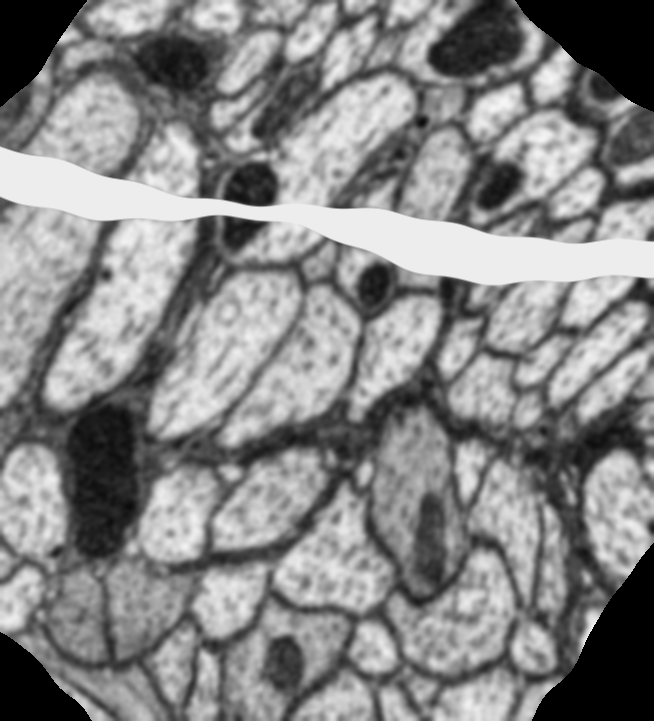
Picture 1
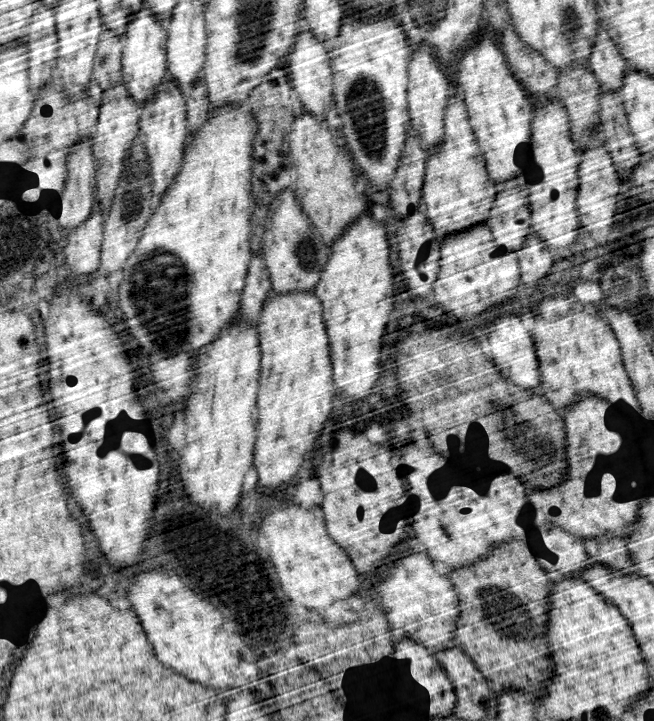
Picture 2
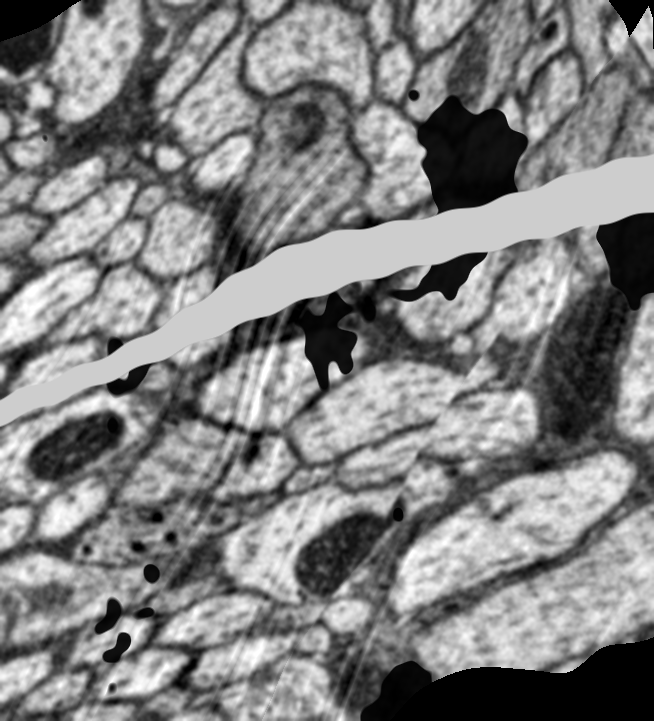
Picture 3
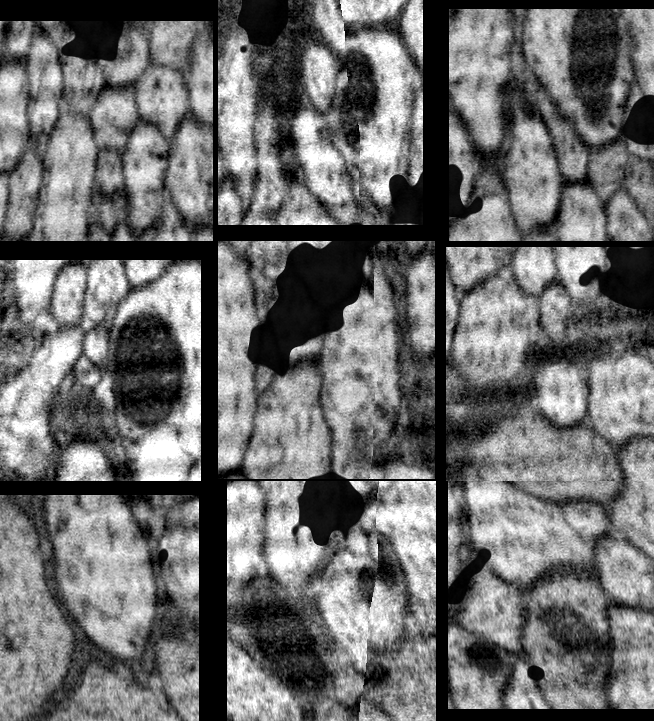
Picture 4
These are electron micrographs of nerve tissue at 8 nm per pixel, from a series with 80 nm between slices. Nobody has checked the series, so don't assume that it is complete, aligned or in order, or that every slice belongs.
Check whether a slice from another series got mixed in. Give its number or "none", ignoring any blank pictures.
none

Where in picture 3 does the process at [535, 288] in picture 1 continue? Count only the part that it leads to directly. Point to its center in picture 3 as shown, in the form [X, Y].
[122, 300]

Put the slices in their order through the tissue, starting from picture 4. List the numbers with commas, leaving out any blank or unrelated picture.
4, 3, 2, 1

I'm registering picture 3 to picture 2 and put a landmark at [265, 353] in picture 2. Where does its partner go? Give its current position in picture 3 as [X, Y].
[340, 451]

